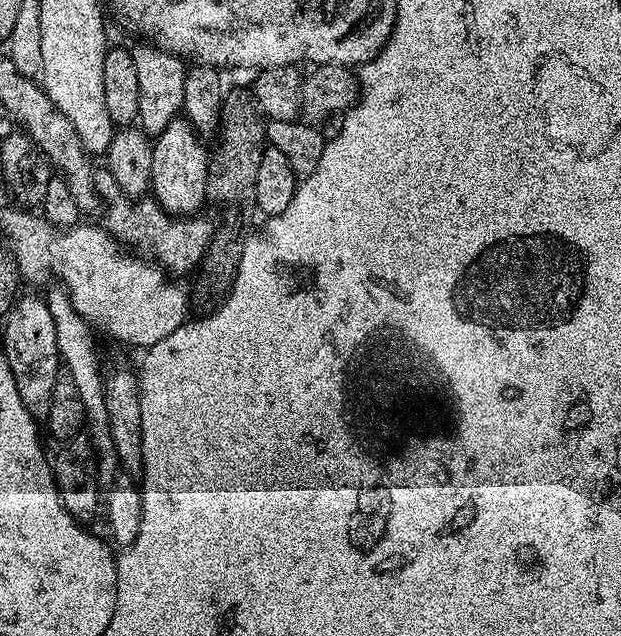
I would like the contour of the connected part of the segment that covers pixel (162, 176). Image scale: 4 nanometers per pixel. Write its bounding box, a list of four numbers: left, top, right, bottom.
[149,117,208,217]

